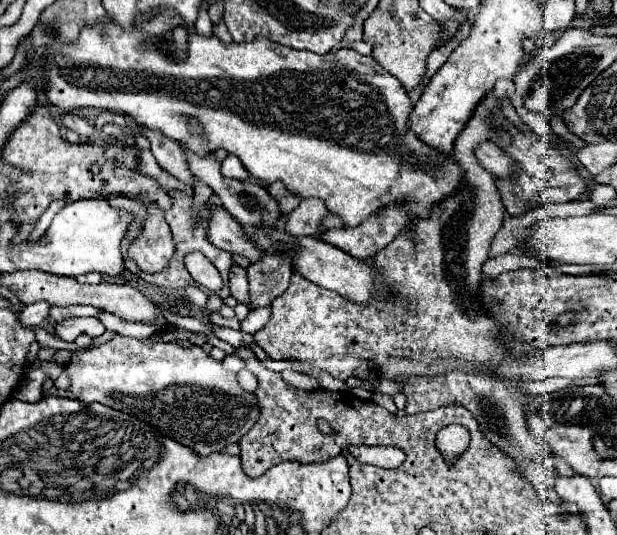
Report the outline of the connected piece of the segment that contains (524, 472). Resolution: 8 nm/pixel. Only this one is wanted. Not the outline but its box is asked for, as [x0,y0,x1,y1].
[254,95,562,503]

